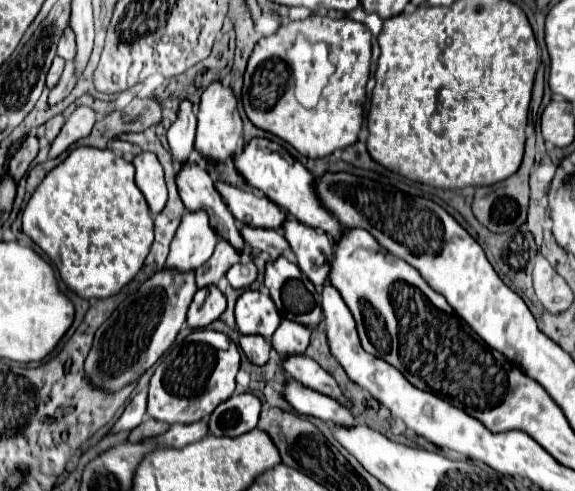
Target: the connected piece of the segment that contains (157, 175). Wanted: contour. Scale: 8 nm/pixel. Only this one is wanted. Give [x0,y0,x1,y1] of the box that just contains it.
[134,153,168,215]

